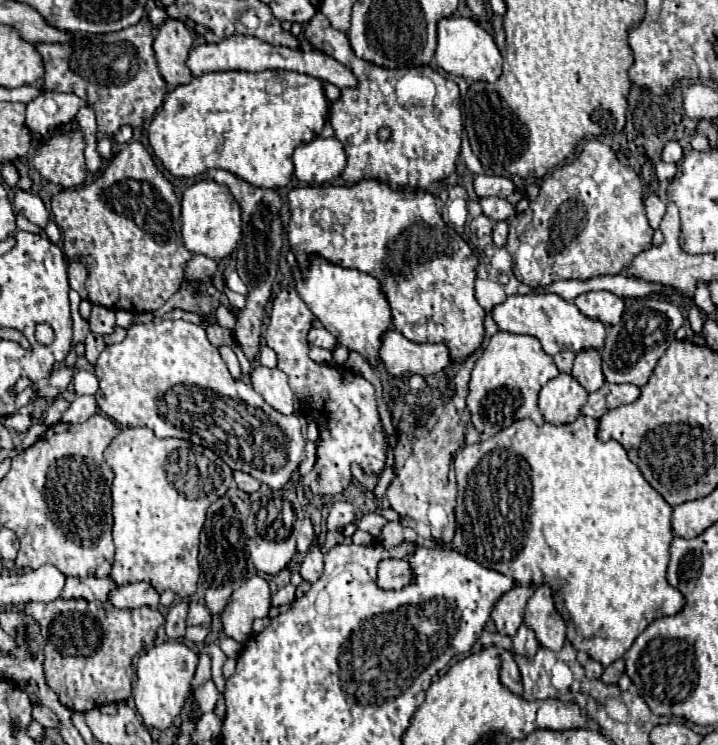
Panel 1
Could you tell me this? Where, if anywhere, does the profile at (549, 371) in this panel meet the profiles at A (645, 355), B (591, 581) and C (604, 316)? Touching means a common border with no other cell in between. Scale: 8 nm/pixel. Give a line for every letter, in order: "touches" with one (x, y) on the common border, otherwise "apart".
A: apart
B: touches (512, 423)
C: apart

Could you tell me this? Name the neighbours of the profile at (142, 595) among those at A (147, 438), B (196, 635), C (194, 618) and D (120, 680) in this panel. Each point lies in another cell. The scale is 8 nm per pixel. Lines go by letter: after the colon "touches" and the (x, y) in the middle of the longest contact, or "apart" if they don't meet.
A: touches (141, 581)
B: apart
C: apart
D: touches (130, 609)

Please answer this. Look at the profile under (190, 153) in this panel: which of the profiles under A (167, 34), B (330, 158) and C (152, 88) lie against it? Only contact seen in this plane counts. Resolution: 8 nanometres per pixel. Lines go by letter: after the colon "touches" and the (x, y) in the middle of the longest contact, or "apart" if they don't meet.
A: touches (182, 83)
B: touches (295, 148)
C: touches (161, 104)

